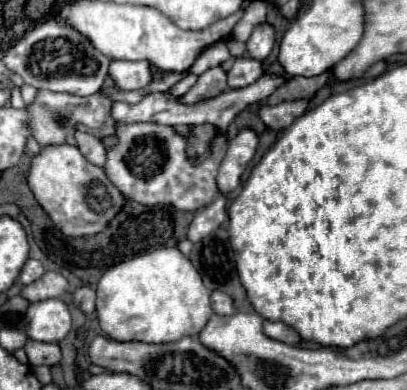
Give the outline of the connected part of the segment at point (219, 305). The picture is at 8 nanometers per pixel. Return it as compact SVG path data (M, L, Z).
M213 291L211 293L211 307L217 315L233 315L235 313L235 307L233 307L233 301L227 293L223 291Z

